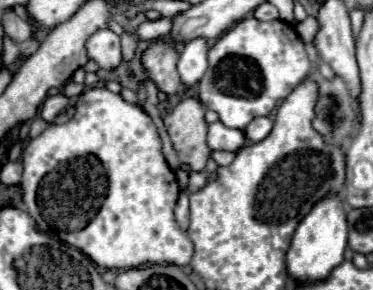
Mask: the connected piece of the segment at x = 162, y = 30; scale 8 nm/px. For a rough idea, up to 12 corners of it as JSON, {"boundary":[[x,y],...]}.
{"boundary":[[166,17],[146,21],[134,31],[136,41],[158,41],[170,33]]}

